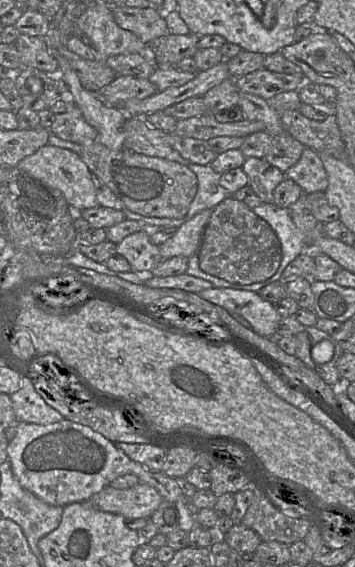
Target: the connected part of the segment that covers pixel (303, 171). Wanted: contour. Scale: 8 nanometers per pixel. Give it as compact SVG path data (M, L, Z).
M304 148L298 162L285 172L285 178L293 180L304 194L325 192L328 187L321 156L309 148Z

